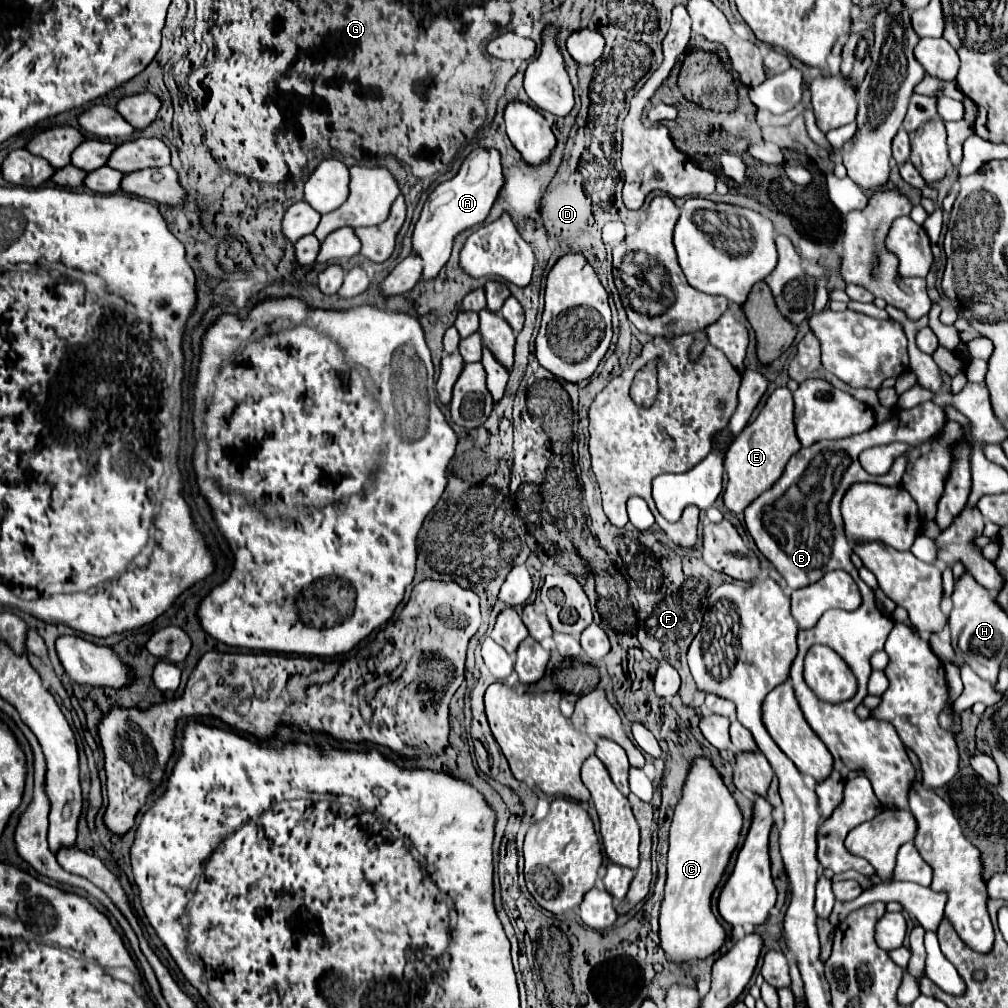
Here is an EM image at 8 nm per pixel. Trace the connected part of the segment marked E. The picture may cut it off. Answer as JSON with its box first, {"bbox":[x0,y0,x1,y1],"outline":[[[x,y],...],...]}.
{"bbox":[723,386,801,514],"outline":[[[783,386],[769,394],[765,406],[759,416],[749,424],[739,438],[729,446],[725,454],[725,472],[727,472],[727,488],[723,492],[723,504],[733,514],[743,514],[743,510],[759,498],[765,490],[769,490],[777,478],[781,476],[787,460],[801,448],[795,424],[793,424],[793,396]]]}

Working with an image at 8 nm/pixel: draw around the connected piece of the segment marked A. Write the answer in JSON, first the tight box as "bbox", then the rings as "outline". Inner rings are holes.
{"bbox":[413,148,505,280],"outline":[[[477,148],[465,158],[459,172],[451,180],[439,184],[429,194],[413,230],[413,252],[423,258],[423,280],[435,278],[435,274],[439,274],[439,270],[445,266],[445,262],[451,256],[451,244],[459,232],[483,224],[503,184],[505,178],[503,178],[503,164],[499,150]]]}

